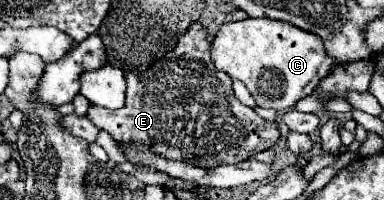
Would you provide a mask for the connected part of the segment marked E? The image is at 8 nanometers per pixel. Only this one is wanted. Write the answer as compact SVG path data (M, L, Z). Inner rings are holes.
M194 22L184 34L178 36L176 48L166 52L162 58L156 58L156 62L152 62L148 70L136 70L136 66L134 70L124 70L128 82L124 108L108 110L102 106L90 106L88 120L94 122L94 126L110 132L112 138L120 144L146 146L152 148L152 152L156 152L162 158L190 162L200 168L238 164L256 152L268 150L280 136L276 126L270 126L252 108L244 106L234 96L232 78L226 72L216 70L214 62L210 60L210 46L212 40L208 36L208 30L200 22Z

